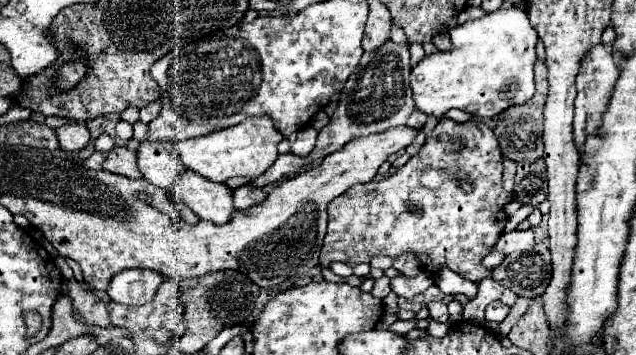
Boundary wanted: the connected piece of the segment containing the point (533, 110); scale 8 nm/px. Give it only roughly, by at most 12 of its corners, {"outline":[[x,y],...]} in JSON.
{"outline":[[539,58],[535,96],[503,110],[495,136],[503,156],[543,156],[547,66]]}

